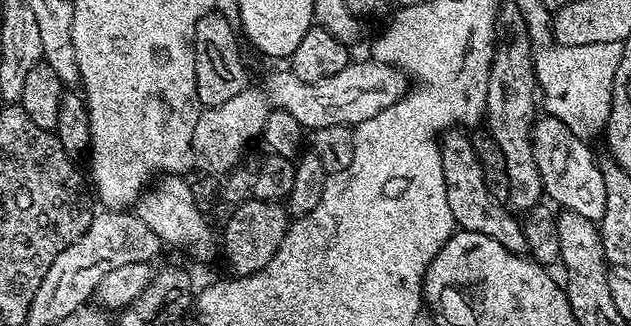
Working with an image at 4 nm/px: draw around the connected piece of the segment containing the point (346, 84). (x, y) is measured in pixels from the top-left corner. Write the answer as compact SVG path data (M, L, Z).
M348 62L341 73L333 73L333 77L325 77L325 81L301 81L301 77L283 69L280 75L275 75L268 81L267 91L248 85L244 91L237 93L237 97L225 101L225 105L200 110L199 120L193 131L190 158L193 163L195 159L200 172L209 175L223 177L234 172L239 154L254 139L258 140L262 136L273 109L293 113L293 117L301 121L304 129L342 123L358 125L369 121L369 117L375 117L377 113L381 113L381 109L387 109L407 94L409 77L400 67L388 63L366 62Z

